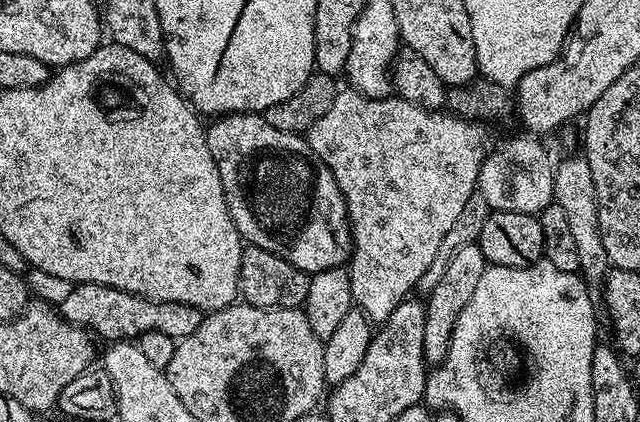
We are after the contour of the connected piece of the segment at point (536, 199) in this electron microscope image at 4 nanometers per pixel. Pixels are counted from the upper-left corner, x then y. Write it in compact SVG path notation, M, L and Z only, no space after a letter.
M534 136L515 137L504 145L499 145L488 152L479 172L477 191L485 199L488 210L500 213L501 211L517 211L518 213L543 212L546 205L552 204L555 192L553 179L555 171L553 160L542 145L542 140Z

